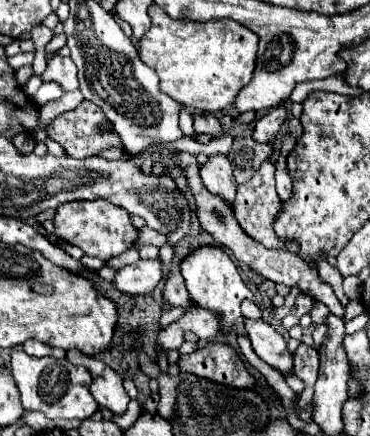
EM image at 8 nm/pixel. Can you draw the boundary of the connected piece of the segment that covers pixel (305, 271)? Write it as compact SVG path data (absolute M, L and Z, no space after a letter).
M176 152L174 154L174 160L176 164L180 166L186 182L188 182L188 190L192 192L192 196L196 198L196 218L200 222L200 226L222 246L226 246L228 250L232 250L232 254L236 256L238 262L244 262L246 266L250 266L256 274L260 274L262 278L268 278L272 282L282 282L286 286L296 286L300 288L302 292L306 292L308 296L312 296L314 300L320 300L328 306L328 310L336 316L344 316L344 306L338 302L334 290L330 284L326 284L320 276L318 276L318 270L316 266L310 266L310 264L304 264L304 260L292 256L288 250L268 250L264 246L260 246L260 242L248 238L248 234L244 234L244 230L240 228L240 224L236 222L234 218L234 212L232 212L232 206L228 206L228 202L224 202L222 198L216 198L214 194L208 194L206 186L200 182L200 164L196 160L196 154L188 154L188 152Z

